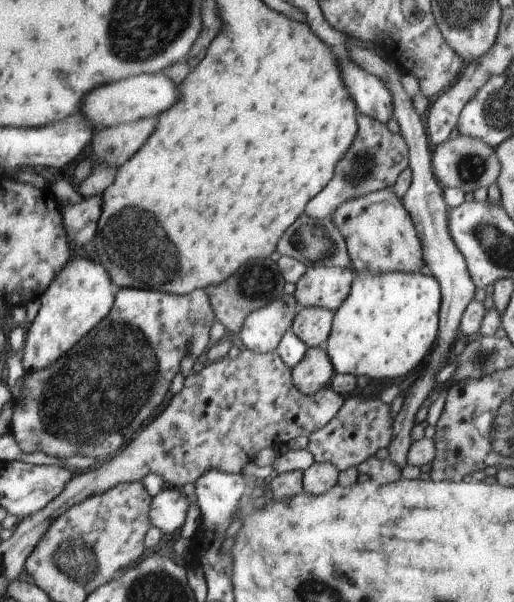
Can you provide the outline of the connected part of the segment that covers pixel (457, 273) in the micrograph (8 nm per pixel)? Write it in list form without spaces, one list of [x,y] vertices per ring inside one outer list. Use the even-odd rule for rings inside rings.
[[[348,30],[346,36],[349,41],[345,50],[349,58],[359,67],[369,71],[370,74],[378,75],[385,80],[385,85],[393,92],[393,116],[400,124],[400,133],[405,138],[409,148],[409,166],[412,173],[411,183],[408,190],[403,194],[402,202],[404,208],[408,211],[415,229],[417,230],[425,265],[430,268],[430,272],[439,282],[441,288],[441,309],[439,312],[439,329],[437,334],[438,342],[431,350],[428,362],[423,371],[407,390],[403,398],[403,405],[400,412],[393,422],[393,437],[388,446],[389,457],[391,461],[398,465],[401,470],[406,466],[406,455],[412,444],[411,430],[416,423],[416,413],[420,406],[426,405],[430,400],[431,392],[434,390],[434,384],[437,383],[437,374],[448,362],[451,362],[452,348],[461,337],[459,324],[465,308],[474,299],[476,286],[473,283],[471,274],[467,269],[464,256],[455,245],[449,231],[449,206],[443,199],[444,188],[440,185],[438,178],[433,173],[433,164],[431,161],[430,150],[428,150],[428,137],[426,124],[418,116],[413,102],[406,96],[406,92],[400,83],[401,71],[389,59],[384,60],[378,53],[369,49],[365,42],[358,37],[353,37]]]

